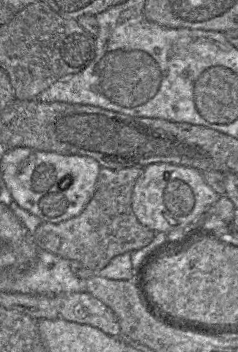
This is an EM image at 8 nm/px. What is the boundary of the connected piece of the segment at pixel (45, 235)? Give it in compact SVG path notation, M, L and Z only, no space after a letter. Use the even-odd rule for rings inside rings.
M101 167L94 194L86 207L79 215L60 223L41 223L33 234L33 241L37 248L68 261L79 261L93 272L98 272L115 256L126 252L133 252L149 245L155 236L155 232L139 223L131 206L133 187L142 171L143 168L141 167L120 170Z

